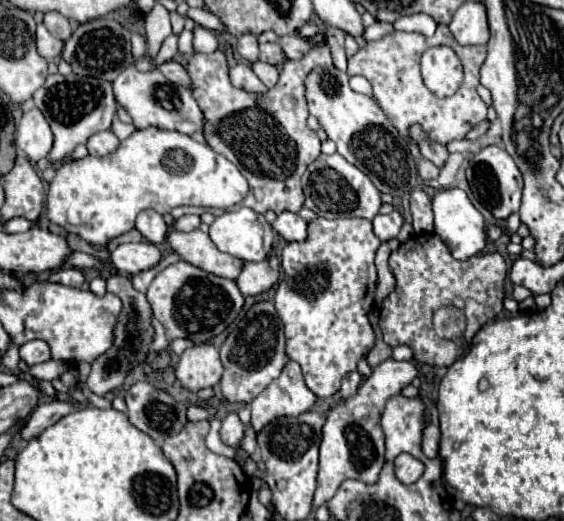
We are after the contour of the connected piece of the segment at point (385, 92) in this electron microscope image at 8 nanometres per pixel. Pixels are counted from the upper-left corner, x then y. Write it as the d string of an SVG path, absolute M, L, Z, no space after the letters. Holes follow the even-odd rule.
M440 24L432 38L426 38L416 32L392 32L382 40L368 42L366 48L358 50L352 58L348 58L346 74L360 74L364 76L374 90L374 98L378 100L380 108L386 112L388 120L394 122L402 136L408 136L410 124L420 124L430 140L446 144L450 140L464 140L464 136L472 130L474 124L486 120L486 104L478 96L478 72L486 58L486 46L460 46L454 36L450 34L448 26ZM432 46L450 46L460 56L464 64L464 82L460 90L450 98L436 98L422 82L420 76L420 56Z

